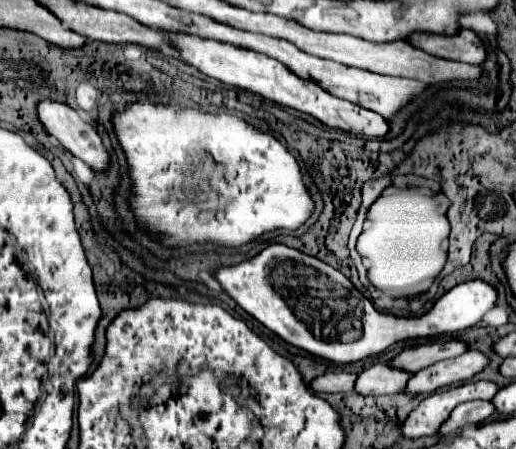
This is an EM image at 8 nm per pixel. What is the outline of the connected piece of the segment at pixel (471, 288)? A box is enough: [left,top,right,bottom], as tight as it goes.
[216,244,496,364]

